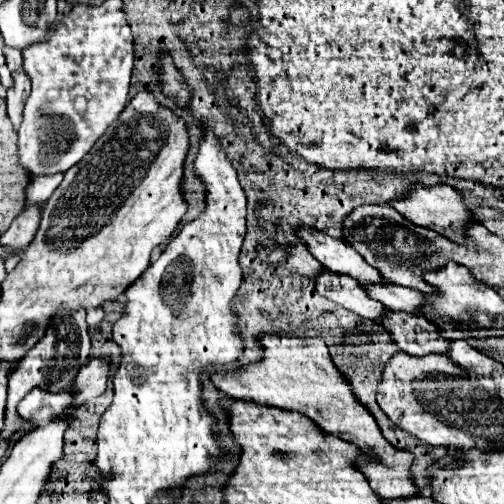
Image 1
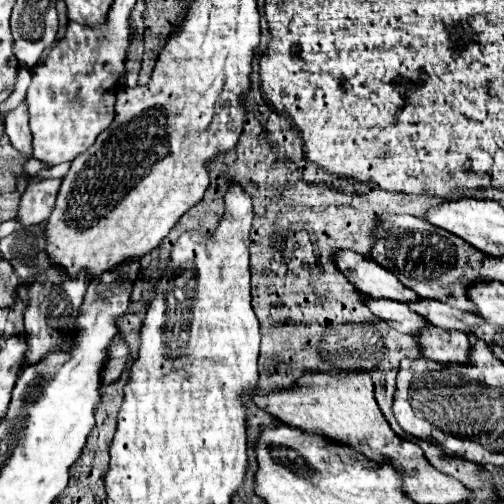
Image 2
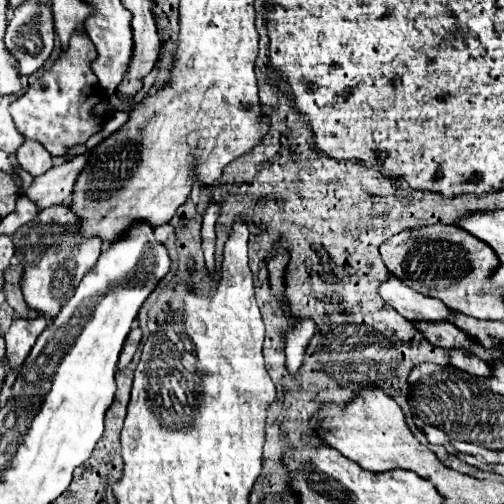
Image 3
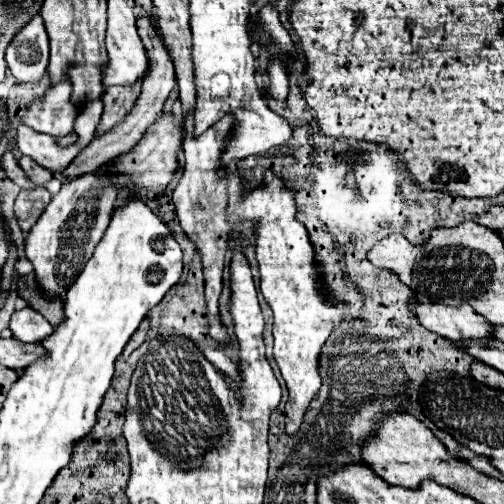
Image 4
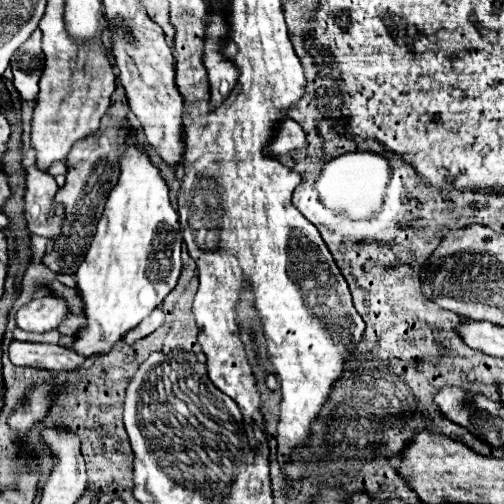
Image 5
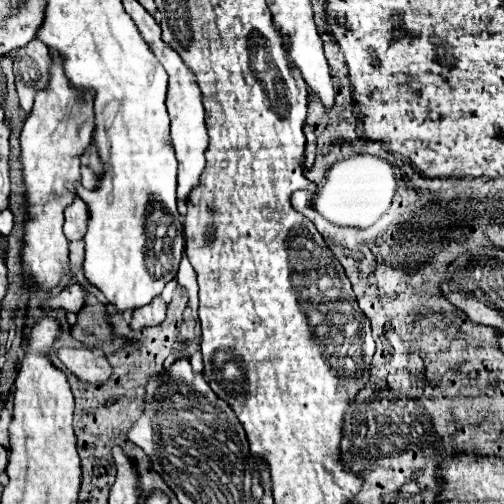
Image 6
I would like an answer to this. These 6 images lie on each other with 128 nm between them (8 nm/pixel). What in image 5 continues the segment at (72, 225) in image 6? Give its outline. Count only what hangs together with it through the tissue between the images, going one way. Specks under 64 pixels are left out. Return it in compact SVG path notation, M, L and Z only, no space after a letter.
M36 166L26 168L26 220L28 230L32 234L44 236L44 238L56 238L62 234L64 224L64 206L56 204L56 192L58 184L54 176L40 172Z

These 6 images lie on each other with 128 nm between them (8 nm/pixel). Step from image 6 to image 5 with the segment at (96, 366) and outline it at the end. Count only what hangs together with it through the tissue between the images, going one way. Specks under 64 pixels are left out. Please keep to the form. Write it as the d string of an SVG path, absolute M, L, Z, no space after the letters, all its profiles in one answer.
M12 342L10 360L16 366L36 366L48 370L80 370L88 358L80 356L72 348L60 344L34 344L34 342Z

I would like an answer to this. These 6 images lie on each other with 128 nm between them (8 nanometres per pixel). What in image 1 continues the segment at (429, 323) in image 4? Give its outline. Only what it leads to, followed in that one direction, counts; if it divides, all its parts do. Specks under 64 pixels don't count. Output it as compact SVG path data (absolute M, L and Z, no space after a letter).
M304 228L300 236L308 244L312 256L316 256L322 262L322 266L328 268L330 272L350 276L360 286L386 284L384 276L376 268L366 264L366 260L350 244L310 228Z

